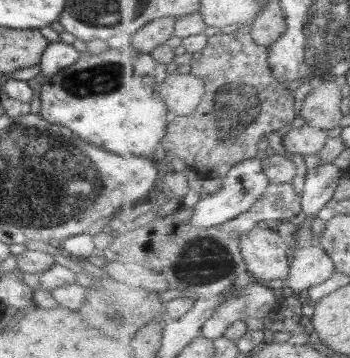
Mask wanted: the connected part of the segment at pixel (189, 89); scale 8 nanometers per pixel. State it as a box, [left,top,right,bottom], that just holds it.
[161,72,206,116]

